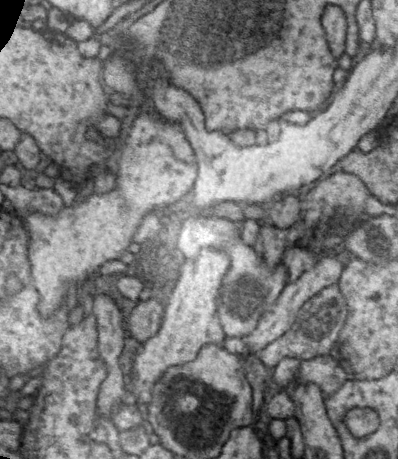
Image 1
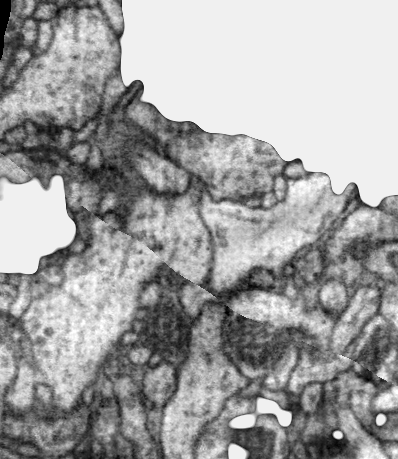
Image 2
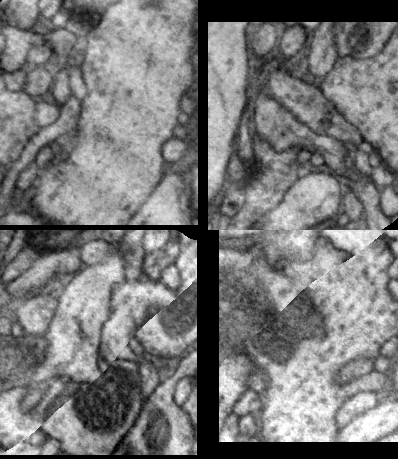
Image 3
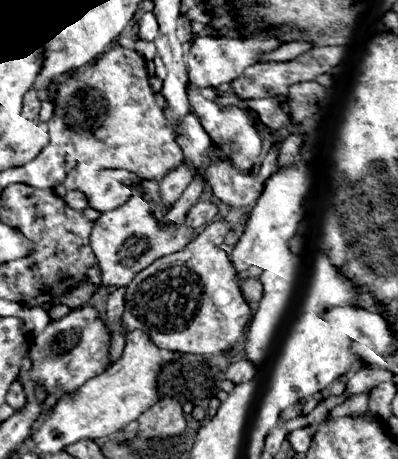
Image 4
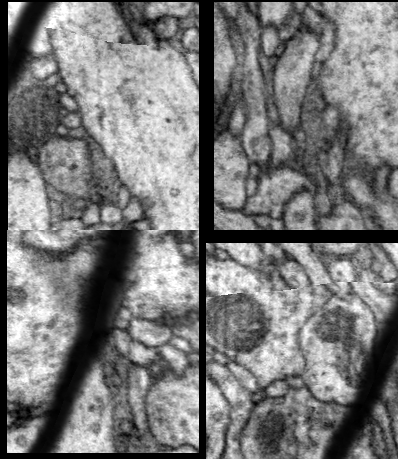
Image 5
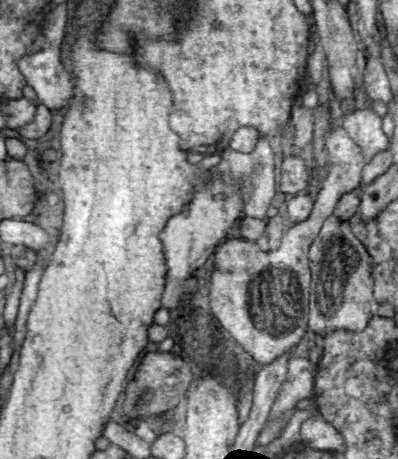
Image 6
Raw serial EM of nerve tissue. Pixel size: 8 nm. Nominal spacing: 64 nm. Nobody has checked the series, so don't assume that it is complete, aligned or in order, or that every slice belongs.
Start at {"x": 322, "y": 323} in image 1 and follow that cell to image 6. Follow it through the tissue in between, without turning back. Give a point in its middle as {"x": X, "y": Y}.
{"x": 338, "y": 264}

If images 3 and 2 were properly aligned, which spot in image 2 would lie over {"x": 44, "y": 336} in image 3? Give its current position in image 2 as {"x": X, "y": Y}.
{"x": 176, "y": 377}

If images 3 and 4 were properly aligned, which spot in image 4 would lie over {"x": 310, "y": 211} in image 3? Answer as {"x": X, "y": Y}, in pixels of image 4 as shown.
{"x": 221, "y": 46}

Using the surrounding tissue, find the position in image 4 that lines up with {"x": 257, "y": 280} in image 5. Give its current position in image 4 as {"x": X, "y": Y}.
{"x": 156, "y": 145}

